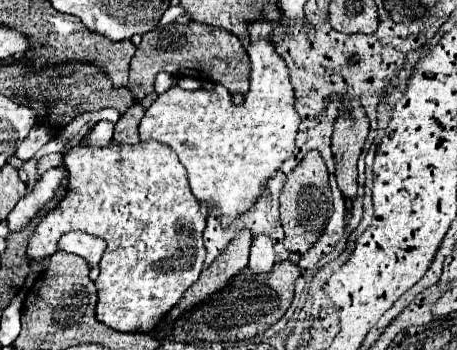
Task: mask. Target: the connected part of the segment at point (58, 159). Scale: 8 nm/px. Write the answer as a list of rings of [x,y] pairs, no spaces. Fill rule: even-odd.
[[[54,153],[54,155],[46,155],[46,157],[42,157],[40,163],[38,163],[38,175],[42,175],[44,171],[48,171],[50,167],[56,167],[56,165],[60,165],[60,163],[62,163],[62,155],[60,155],[60,153]]]

